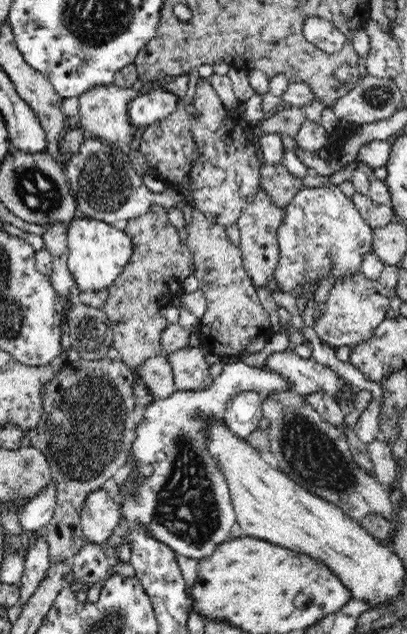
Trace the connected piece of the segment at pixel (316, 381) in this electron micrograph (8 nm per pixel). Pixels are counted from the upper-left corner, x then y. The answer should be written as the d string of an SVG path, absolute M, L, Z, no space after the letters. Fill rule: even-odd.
M289 348L270 354L266 367L286 378L299 395L325 391L345 412L354 409L358 390L351 382L341 378L334 370L319 364L313 357L302 358ZM345 399L345 402L342 400Z

